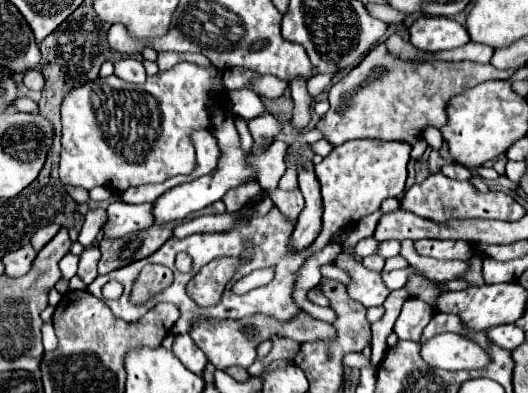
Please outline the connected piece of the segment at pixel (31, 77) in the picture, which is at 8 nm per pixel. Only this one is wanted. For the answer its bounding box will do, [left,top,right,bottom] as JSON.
[23,69,45,91]

